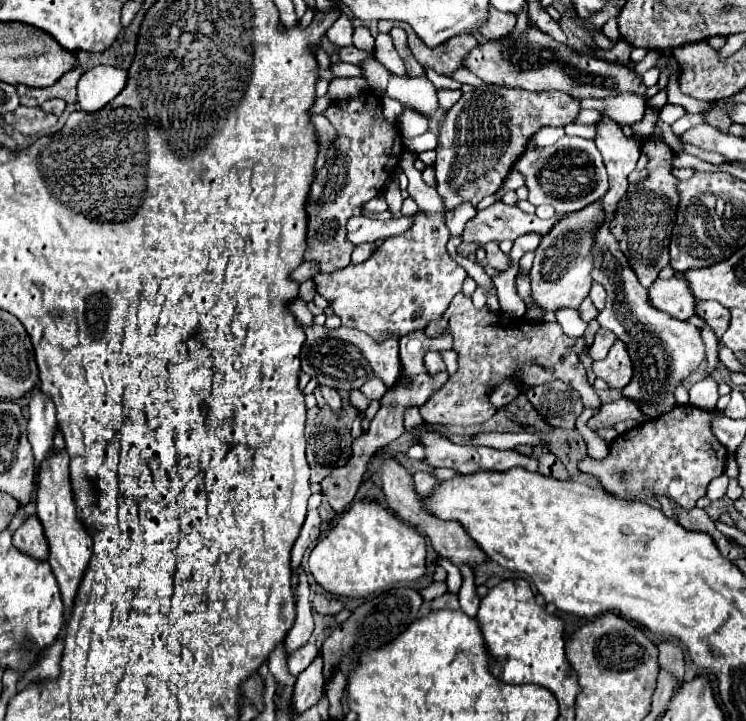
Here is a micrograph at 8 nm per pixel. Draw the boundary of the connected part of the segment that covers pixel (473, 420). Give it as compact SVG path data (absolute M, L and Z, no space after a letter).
M458 293L444 319L434 321L426 327L428 337L438 337L438 333L452 333L452 349L458 353L458 371L428 397L420 407L422 419L432 425L476 425L484 423L494 415L494 405L490 405L488 395L496 385L514 377L522 385L536 387L554 379L564 381L582 395L586 407L600 409L600 399L586 379L586 371L578 359L584 349L584 339L572 339L564 335L558 323L532 323L528 319L510 319L488 307L476 309L472 297Z

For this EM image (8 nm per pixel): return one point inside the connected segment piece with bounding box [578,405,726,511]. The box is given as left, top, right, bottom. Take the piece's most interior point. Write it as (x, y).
(676, 455)

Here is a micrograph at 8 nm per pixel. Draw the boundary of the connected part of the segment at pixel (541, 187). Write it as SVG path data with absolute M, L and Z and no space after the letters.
M564 135L550 147L526 149L514 167L526 175L526 187L530 191L528 201L532 205L548 203L558 215L580 211L586 205L598 201L608 191L608 175L602 155L590 139Z

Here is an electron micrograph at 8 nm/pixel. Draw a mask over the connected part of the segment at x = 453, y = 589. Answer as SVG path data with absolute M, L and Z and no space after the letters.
M438 559L438 563L448 571L448 593L458 593L460 587L462 587L462 575L460 575L460 569L456 565L450 565L446 559Z

